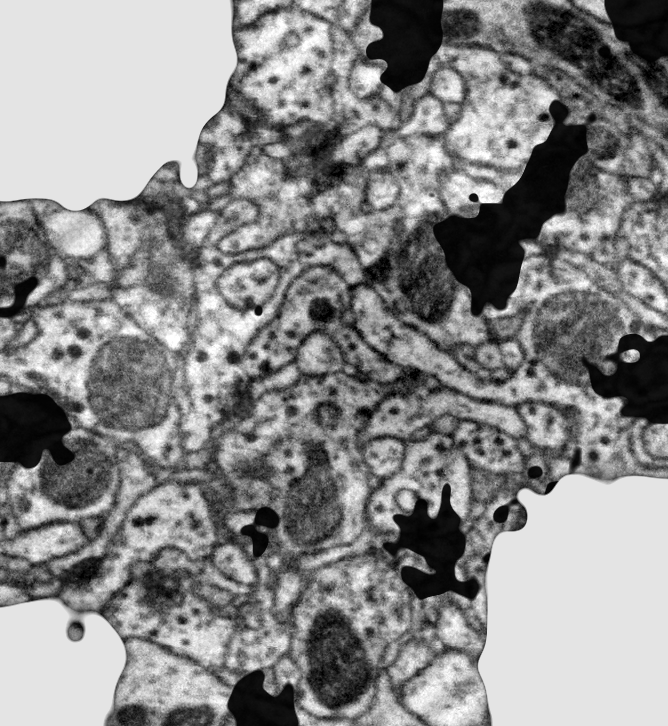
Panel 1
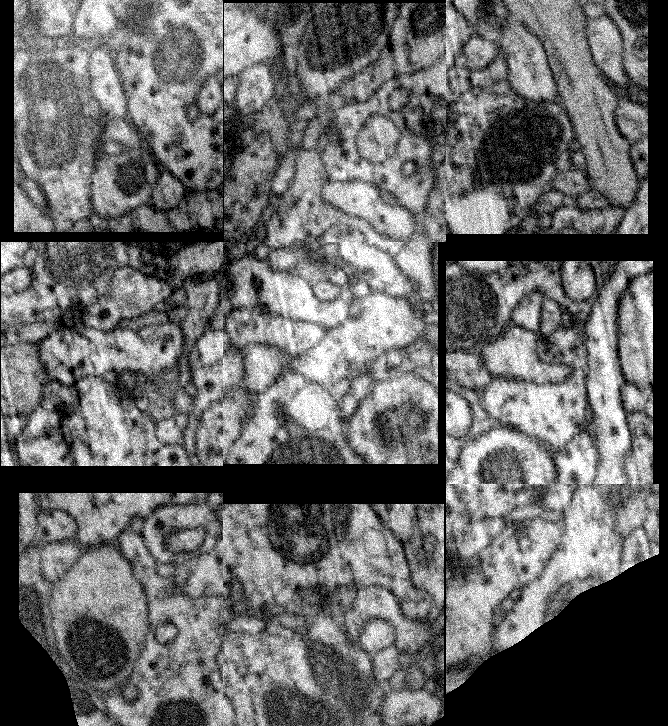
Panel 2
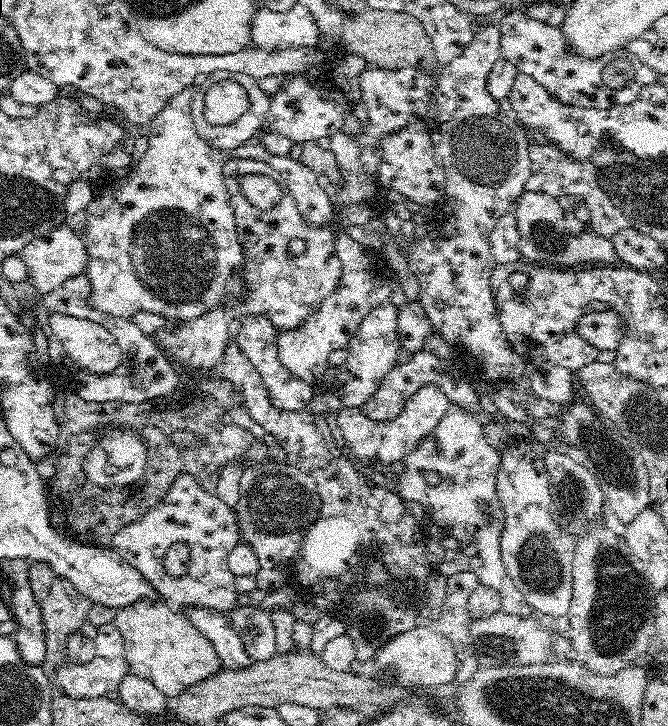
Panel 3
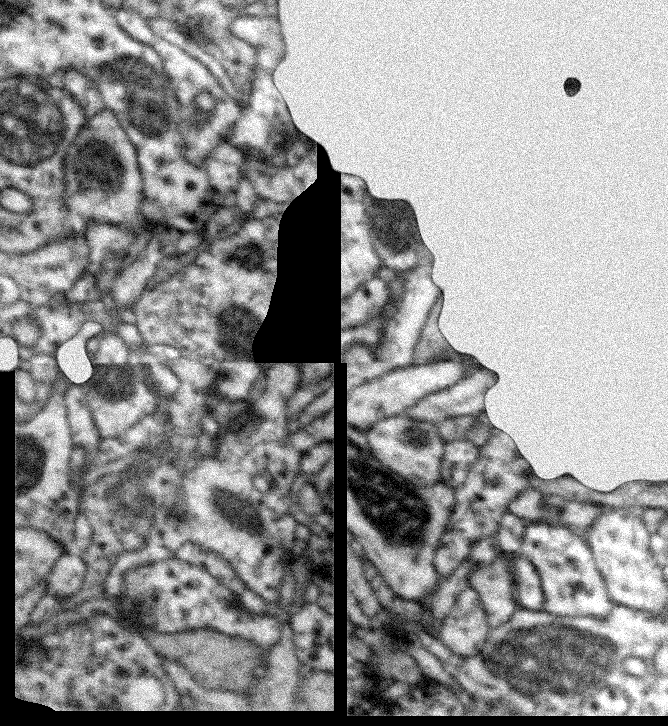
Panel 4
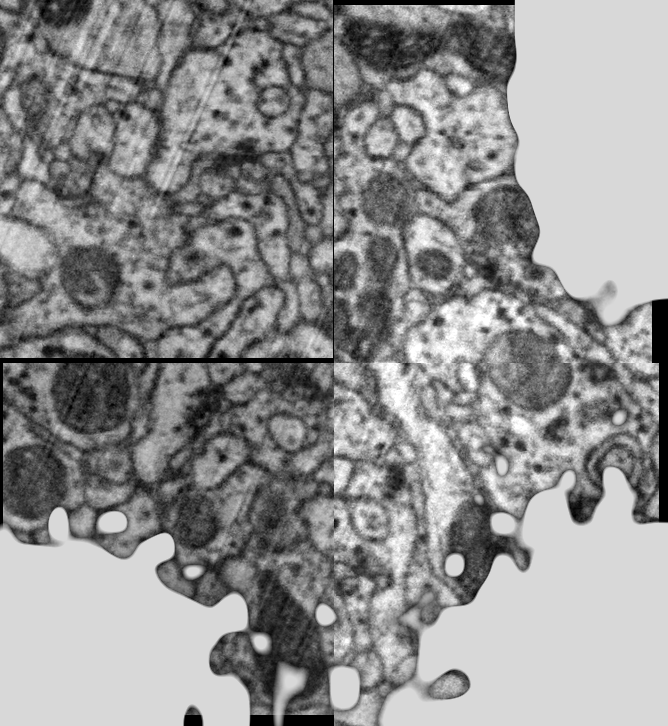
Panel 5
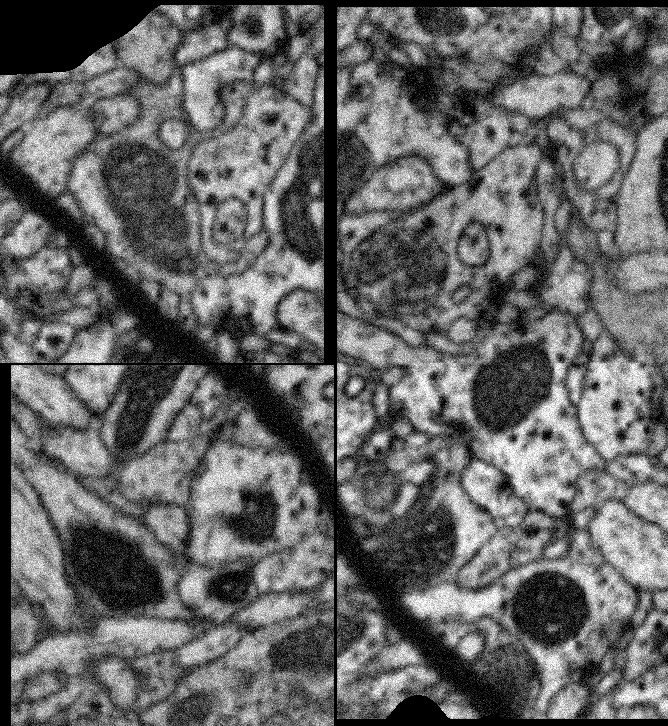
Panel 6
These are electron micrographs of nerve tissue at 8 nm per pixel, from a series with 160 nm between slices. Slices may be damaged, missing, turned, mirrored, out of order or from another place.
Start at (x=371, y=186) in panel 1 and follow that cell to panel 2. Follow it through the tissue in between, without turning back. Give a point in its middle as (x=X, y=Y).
(x=132, y=295)

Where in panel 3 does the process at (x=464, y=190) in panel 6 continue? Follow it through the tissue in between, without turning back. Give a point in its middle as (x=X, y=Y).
(x=285, y=288)

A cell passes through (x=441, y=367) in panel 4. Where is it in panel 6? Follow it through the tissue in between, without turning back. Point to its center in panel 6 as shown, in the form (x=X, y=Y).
(x=163, y=475)

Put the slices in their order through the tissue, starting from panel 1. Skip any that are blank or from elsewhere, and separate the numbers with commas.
1, 5, 2, 3, 4, 6

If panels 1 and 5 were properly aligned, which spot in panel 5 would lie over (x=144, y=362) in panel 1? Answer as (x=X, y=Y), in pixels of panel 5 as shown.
(x=103, y=372)

